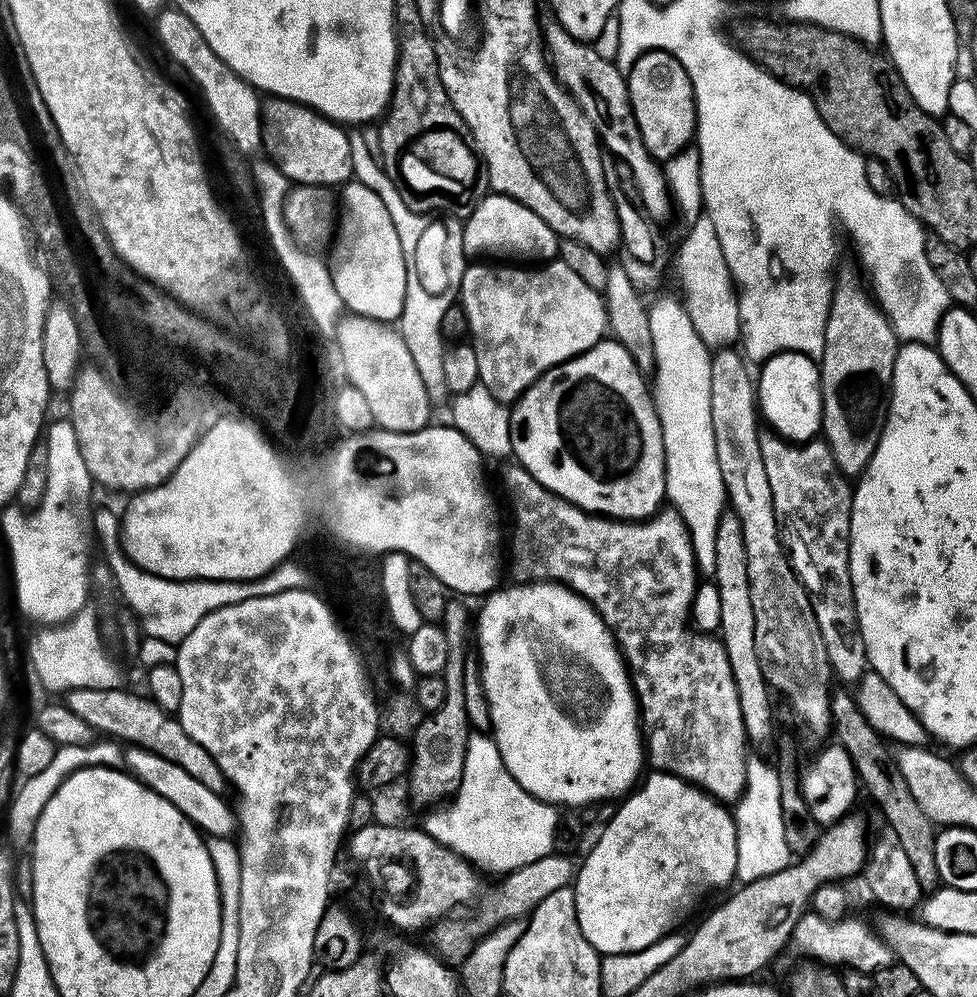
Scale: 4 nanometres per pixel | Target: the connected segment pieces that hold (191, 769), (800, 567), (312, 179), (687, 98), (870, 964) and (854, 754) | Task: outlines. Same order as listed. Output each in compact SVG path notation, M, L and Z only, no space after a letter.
M121 687L106 690L90 690L89 688L75 688L65 693L65 707L77 714L93 731L102 731L103 735L119 741L143 748L160 756L169 764L181 766L192 778L206 786L207 789L223 793L228 783L212 755L196 742L185 730L177 717L170 715L149 697L144 697L122 690Z
M771 430L761 431L762 463L766 465L766 478L770 482L770 498L774 498L774 514L780 527L780 539L787 551L792 568L808 595L812 598L814 618L818 618L818 630L822 630L822 642L826 642L826 654L837 681L855 685L869 667L866 646L862 642L860 623L854 602L854 590L850 578L850 514L852 513L853 485L849 477L837 468L832 452L823 439L807 442L789 442Z
M269 99L262 110L262 140L271 156L269 159L295 185L338 186L353 177L353 155L347 131L302 104Z
M652 49L632 63L626 79L629 109L638 122L643 144L651 156L665 162L681 152L695 137L696 100L693 98L693 84L689 75L671 54Z
M805 911L798 922L790 929L790 944L794 949L805 952L805 957L819 962L824 966L836 966L844 962L849 969L873 975L877 969L893 963L894 957L887 943L872 929L858 918L845 916L836 923L824 921L816 912Z
M833 691L830 696L830 714L832 715L831 731L836 732L835 743L846 750L852 759L859 783L872 795L874 803L880 807L884 820L889 824L891 835L895 836L897 844L902 846L906 858L910 858L910 866L918 877L921 889L935 890L941 887L938 874L938 862L934 858L937 825L933 824L918 806L914 794L910 794L910 786L906 786L906 778L902 778L902 770L898 770L893 749L887 748L885 737L876 732L874 726L866 720L859 706L856 704L855 695L851 691Z

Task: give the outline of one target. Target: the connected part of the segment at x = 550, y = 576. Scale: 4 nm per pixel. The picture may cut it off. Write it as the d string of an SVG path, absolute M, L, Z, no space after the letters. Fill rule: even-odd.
M508 462L504 468L504 492L512 503L512 516L516 525L512 528L512 580L517 584L534 584L537 582L555 582L565 584L573 592L577 592L583 600L589 600L596 608L596 613L606 622L606 626L616 637L616 642L624 653L624 659L630 669L632 687L636 690L636 699L640 706L642 731L646 745L646 760L657 772L668 772L680 782L687 782L707 792L709 797L721 802L736 802L747 786L747 762L750 755L750 741L743 726L742 709L739 706L738 686L735 685L734 674L731 673L730 660L727 657L723 642L715 635L693 630L690 627L692 602L698 587L698 565L692 549L692 539L683 518L671 506L661 507L654 516L646 520L614 520L611 516L598 516L594 512L578 514L578 506L555 496L546 486L542 486L525 470L521 464Z

